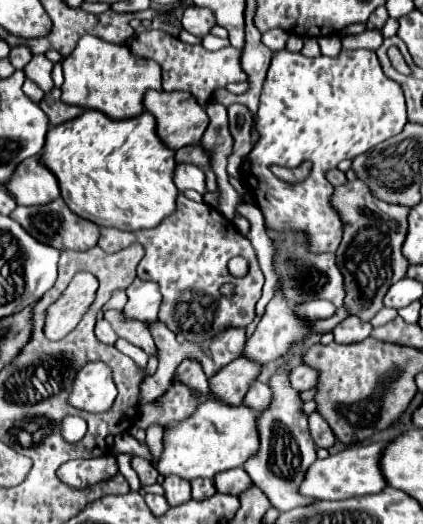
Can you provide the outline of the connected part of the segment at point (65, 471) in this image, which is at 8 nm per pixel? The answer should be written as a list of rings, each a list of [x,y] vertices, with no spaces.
[[[113,453],[99,459],[73,459],[59,467],[59,479],[73,489],[87,489],[95,483],[117,475],[117,459]]]

